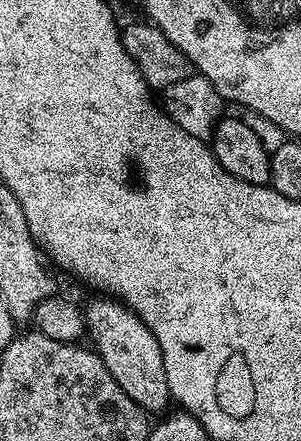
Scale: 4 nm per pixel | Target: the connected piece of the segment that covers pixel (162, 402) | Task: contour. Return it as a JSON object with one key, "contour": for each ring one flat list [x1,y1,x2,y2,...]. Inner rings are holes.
{"contour":[[99,298,85,308,85,328,89,333,94,351,99,353,105,370,113,374,117,386,137,402,148,414,163,414,172,403,169,378,165,378,165,358,161,358,159,340,153,338,149,326,137,318,133,309,125,307,115,298],[167,408,167,409,166,409]]}

